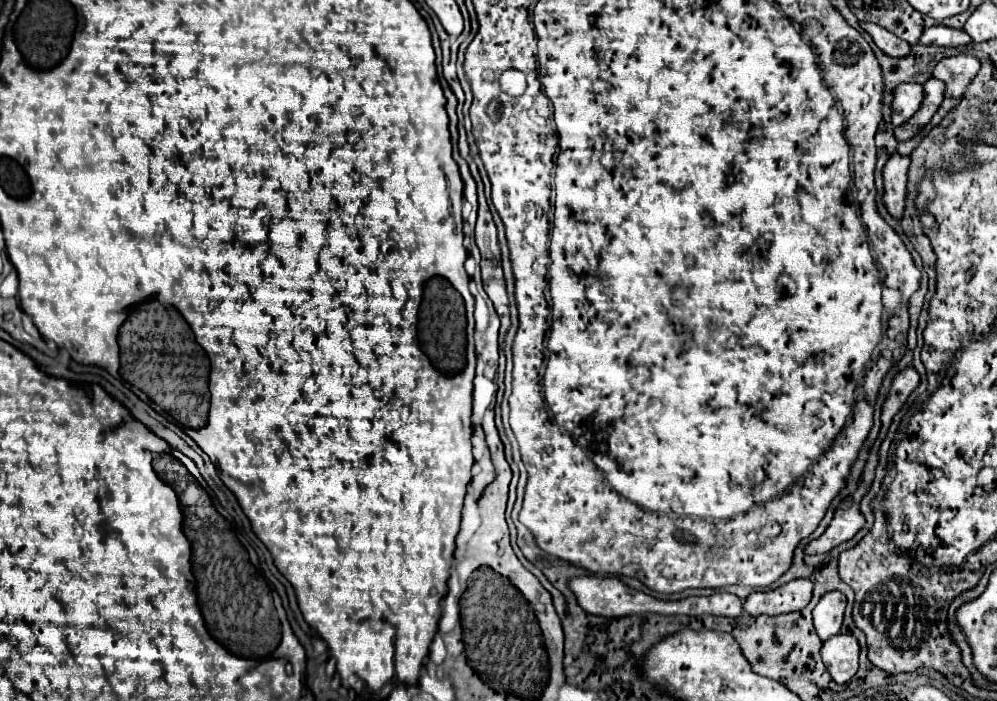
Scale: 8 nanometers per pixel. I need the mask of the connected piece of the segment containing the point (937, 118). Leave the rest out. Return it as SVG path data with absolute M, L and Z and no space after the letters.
M960 53L960 55L944 57L934 67L932 77L944 81L946 91L944 91L944 101L942 101L940 109L934 113L934 117L930 121L930 129L936 127L944 119L944 115L948 111L952 111L952 107L956 107L956 103L960 103L964 89L970 85L972 77L976 77L978 69L980 69L980 61L972 53Z

